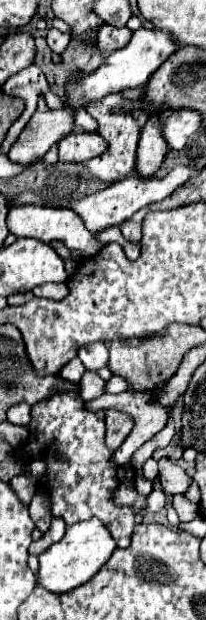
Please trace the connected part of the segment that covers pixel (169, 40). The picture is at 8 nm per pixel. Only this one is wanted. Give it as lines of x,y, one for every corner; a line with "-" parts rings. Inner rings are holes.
137,29
131,35
131,41
125,49
119,49
117,53
113,53
113,57
105,59
89,77
81,79
79,85
69,83
67,85
67,93
69,93
69,107
85,107
87,101
91,101
93,97
105,97
109,93
119,93
125,87
141,87
145,85
145,81
149,81
151,73
155,73
167,59
171,53
177,51
177,41
173,41
173,35
167,31
159,31
159,29

